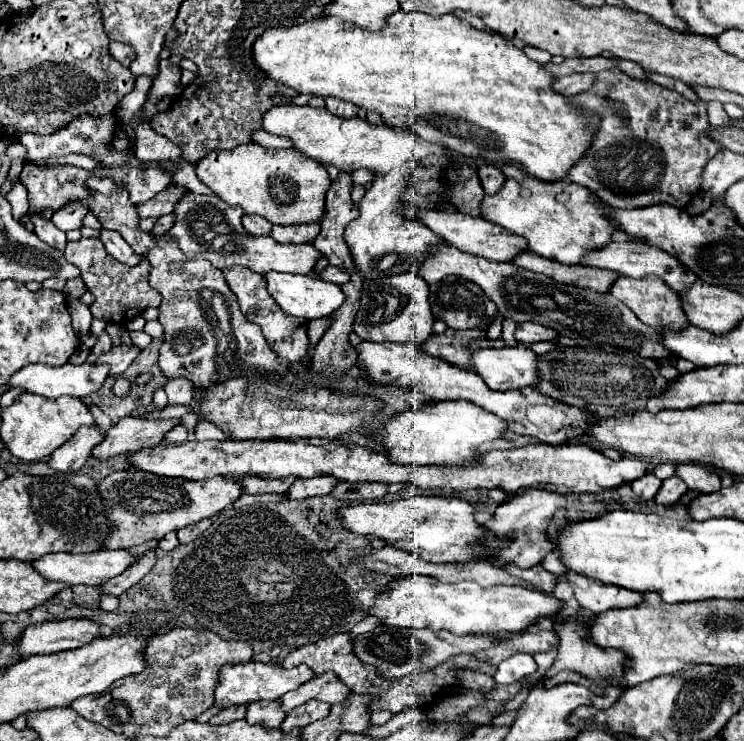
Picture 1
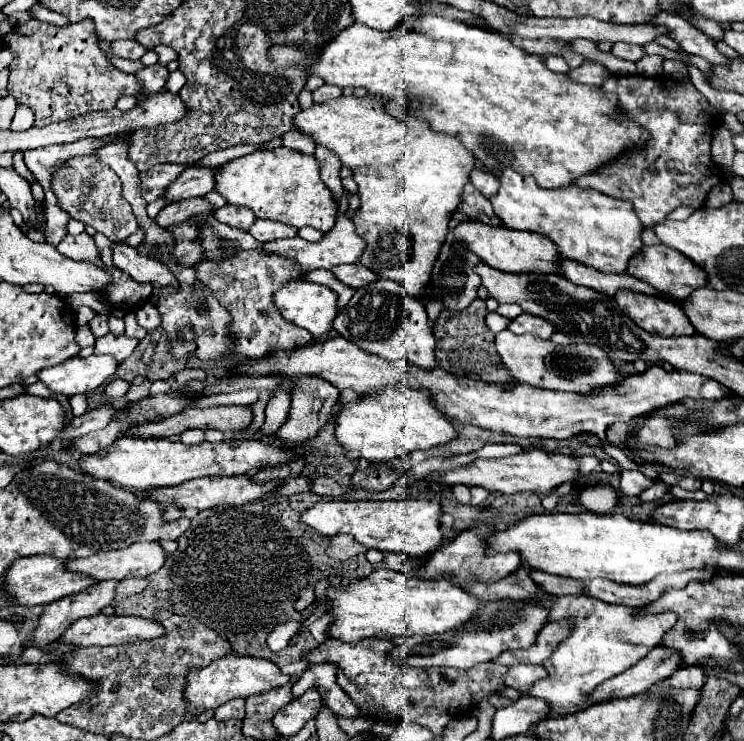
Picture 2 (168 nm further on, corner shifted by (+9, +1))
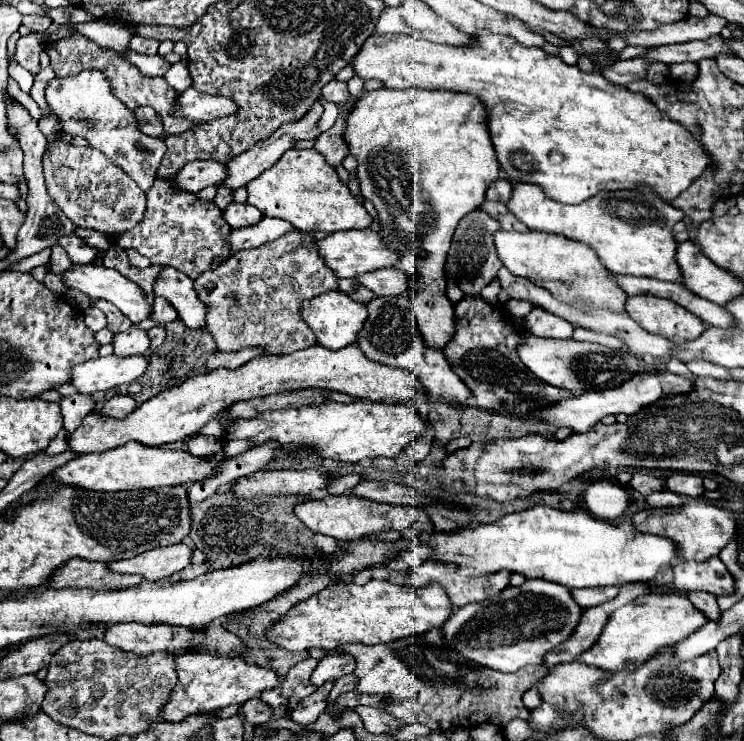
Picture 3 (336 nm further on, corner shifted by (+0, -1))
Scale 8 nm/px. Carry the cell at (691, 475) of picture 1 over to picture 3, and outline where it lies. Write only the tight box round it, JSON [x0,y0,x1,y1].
[666,473,704,497]

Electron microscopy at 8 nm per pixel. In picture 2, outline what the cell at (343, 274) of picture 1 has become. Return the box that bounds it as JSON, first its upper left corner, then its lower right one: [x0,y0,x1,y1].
[331,263,377,289]

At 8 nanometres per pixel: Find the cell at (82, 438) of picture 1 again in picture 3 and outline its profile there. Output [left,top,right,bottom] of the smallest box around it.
[102,395,136,419]

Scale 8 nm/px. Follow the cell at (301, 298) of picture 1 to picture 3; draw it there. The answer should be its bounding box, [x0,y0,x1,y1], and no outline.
[302,291,368,351]

